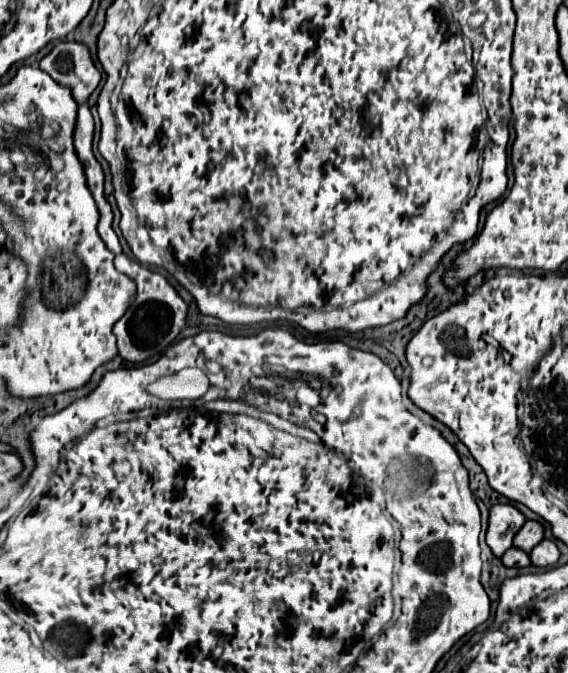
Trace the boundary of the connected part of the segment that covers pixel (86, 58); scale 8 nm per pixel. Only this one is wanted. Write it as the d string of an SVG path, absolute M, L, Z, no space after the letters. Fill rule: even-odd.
M58 42L42 60L40 68L58 84L68 86L78 104L86 104L100 84L102 74L92 62L90 50L82 42Z

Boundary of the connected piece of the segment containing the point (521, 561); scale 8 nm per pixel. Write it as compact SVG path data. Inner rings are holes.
M512 546L512 548L502 556L502 562L504 562L504 566L528 566L528 564L530 564L530 556L524 554L524 550Z

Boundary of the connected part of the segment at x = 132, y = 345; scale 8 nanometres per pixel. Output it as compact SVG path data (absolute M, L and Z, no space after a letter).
M126 254L116 256L114 264L138 286L136 300L130 304L126 314L114 326L114 334L118 338L118 354L128 362L146 362L148 358L162 354L176 340L176 336L186 324L188 304L180 298L180 294L162 274L148 270L140 262L130 260Z

